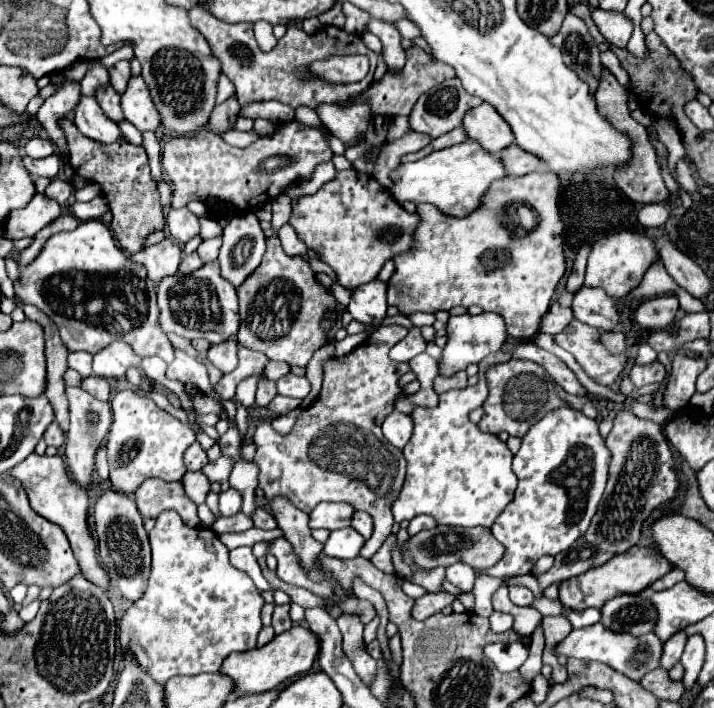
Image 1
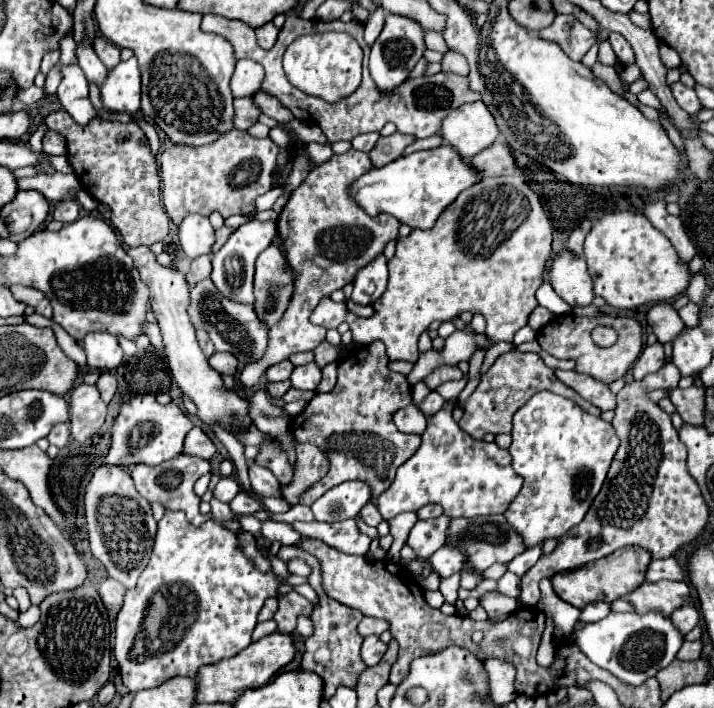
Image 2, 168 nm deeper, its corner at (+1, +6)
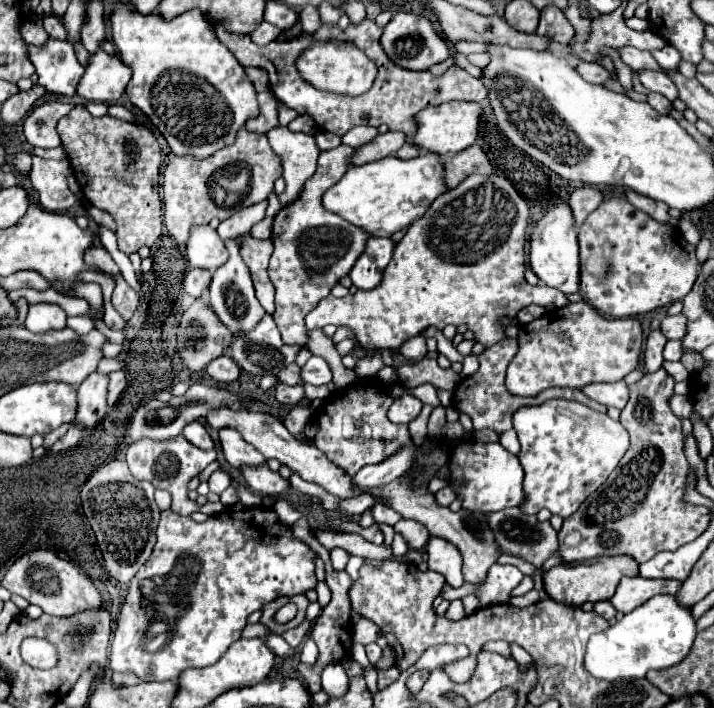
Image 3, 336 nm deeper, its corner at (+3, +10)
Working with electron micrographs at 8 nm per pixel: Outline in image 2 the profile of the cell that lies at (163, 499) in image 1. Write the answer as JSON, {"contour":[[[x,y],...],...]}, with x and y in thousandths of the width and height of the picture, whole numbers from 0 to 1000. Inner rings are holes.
{"contour":[[[252,641],[244,650],[235,650],[232,655],[224,655],[224,658],[202,658],[202,655],[185,658],[182,672],[185,672],[185,678],[188,678],[190,692],[196,695],[196,701],[202,701],[210,712],[213,709],[224,709],[230,718],[258,720],[261,729],[263,729],[263,737],[269,737],[272,743],[277,743],[286,734],[294,734],[294,729],[283,729],[277,723],[280,701],[275,703],[272,681],[280,672],[286,672],[291,664],[294,664],[294,653],[291,650],[283,650],[283,647],[275,647],[275,644],[263,644],[263,641]]]}

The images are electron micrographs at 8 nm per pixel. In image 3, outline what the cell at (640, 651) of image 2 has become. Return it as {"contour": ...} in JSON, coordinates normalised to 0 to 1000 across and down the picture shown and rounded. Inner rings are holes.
{"contour":[[[922,839],[877,867],[852,890],[826,901],[821,918],[821,946],[832,958],[863,963],[866,958],[899,958],[908,946],[927,946],[958,932],[975,901],[975,879],[966,859],[955,859],[947,842]]]}

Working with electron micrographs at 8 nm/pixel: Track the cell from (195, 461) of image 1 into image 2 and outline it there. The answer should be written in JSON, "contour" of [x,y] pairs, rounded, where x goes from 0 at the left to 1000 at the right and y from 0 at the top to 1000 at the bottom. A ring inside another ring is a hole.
{"contour":[[[272,602],[263,610],[261,621],[258,621],[258,638],[263,644],[277,644],[277,647],[294,650],[300,644],[300,638],[303,638],[303,630],[300,630],[300,624],[291,619],[291,613],[283,605]]]}

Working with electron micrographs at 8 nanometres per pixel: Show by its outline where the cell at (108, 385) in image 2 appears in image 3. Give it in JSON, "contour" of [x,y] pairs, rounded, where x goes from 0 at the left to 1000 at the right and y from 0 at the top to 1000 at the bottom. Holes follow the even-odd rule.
{"contour":[[[165,523],[154,528],[154,545],[151,545],[151,573],[160,573],[168,562],[168,556],[174,554],[179,537],[176,537],[176,525]]]}

